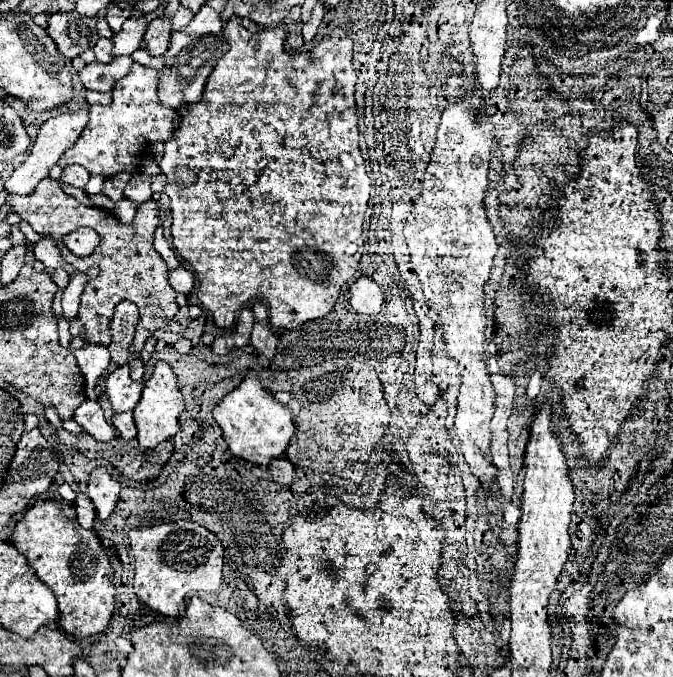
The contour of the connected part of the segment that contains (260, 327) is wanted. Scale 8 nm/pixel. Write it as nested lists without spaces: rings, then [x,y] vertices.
[[[255,322],[253,332],[251,332],[251,346],[255,350],[259,350],[261,354],[265,354],[271,360],[275,356],[277,342],[279,342],[279,336],[271,330],[271,326],[267,322]]]

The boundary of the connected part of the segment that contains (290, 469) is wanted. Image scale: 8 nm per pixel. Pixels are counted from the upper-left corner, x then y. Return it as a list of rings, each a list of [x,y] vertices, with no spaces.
[[[285,456],[275,458],[269,468],[273,472],[273,476],[271,476],[273,482],[277,482],[277,484],[291,484],[293,472],[295,472],[295,466],[291,464],[291,460],[287,460]]]

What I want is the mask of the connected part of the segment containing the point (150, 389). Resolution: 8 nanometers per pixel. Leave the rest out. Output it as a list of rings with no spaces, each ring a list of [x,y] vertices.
[[[157,362],[153,368],[151,378],[145,382],[141,400],[137,404],[137,408],[133,410],[133,420],[137,426],[137,442],[141,448],[155,448],[159,442],[175,436],[181,426],[179,426],[179,416],[183,412],[183,396],[179,392],[177,386],[177,378],[173,374],[173,370],[169,368],[169,364],[165,362]]]

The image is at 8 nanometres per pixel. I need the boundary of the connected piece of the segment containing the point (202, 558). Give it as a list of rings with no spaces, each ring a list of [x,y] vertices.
[[[177,520],[169,526],[145,526],[127,534],[123,544],[131,546],[135,558],[133,588],[143,604],[163,616],[177,616],[177,606],[195,594],[217,592],[223,584],[223,544],[207,528]]]

